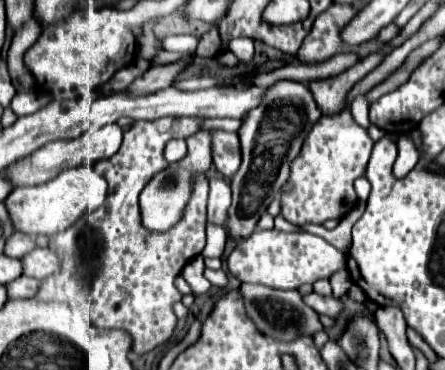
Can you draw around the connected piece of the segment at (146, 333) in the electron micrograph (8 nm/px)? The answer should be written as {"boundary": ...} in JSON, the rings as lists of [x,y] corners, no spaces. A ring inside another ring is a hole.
{"boundary":[[[166,116],[160,120],[140,120],[134,122],[124,132],[124,142],[120,150],[106,160],[96,164],[98,172],[108,182],[108,196],[104,204],[84,216],[84,234],[88,240],[96,236],[104,248],[100,248],[100,272],[92,280],[90,304],[92,322],[98,328],[118,328],[130,334],[132,352],[146,354],[158,344],[166,342],[176,326],[176,316],[172,304],[182,298],[174,286],[174,278],[182,272],[184,264],[198,256],[206,246],[204,220],[206,220],[206,200],[208,200],[208,178],[198,174],[192,184],[190,202],[182,212],[182,220],[176,222],[166,232],[148,232],[140,218],[139,196],[150,178],[164,168],[168,162],[164,158],[164,146],[172,138],[188,138],[202,128],[204,118]]]}

